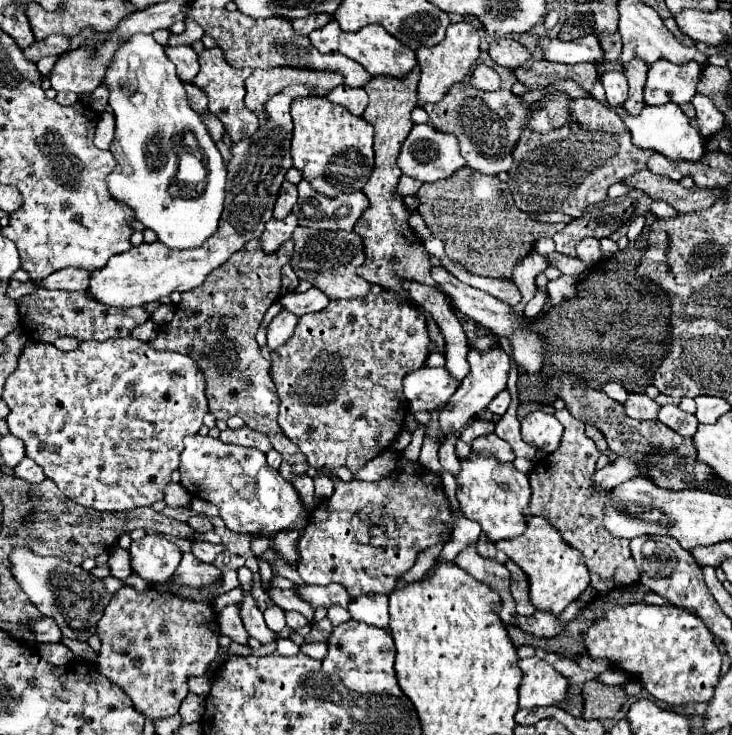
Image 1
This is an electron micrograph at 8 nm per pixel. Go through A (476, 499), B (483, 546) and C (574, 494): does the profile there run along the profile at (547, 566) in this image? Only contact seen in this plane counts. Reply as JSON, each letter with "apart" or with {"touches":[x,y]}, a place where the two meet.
{"A":{"touches":[515,536]},"B":{"touches":[501,551]},"C":{"touches":[562,538]}}

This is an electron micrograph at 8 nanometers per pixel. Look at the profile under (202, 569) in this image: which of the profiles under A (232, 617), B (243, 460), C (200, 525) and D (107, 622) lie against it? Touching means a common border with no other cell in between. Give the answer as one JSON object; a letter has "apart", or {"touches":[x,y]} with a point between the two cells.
{"A":"apart","B":"apart","C":"apart","D":{"touches":[193,588]}}

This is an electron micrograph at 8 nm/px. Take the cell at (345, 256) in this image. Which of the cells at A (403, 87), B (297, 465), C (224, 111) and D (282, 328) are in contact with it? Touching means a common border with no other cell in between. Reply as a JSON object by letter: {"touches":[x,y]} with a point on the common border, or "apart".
{"A":{"touches":[363,260]},"B":{"touches":[292,251]},"C":"apart","D":"apart"}

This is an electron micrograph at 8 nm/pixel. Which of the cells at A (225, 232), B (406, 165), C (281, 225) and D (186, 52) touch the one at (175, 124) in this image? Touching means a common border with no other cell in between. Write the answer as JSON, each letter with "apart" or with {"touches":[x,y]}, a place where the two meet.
{"A":{"touches":[217,224]},"B":"apart","C":"apart","D":{"touches":[173,65]}}

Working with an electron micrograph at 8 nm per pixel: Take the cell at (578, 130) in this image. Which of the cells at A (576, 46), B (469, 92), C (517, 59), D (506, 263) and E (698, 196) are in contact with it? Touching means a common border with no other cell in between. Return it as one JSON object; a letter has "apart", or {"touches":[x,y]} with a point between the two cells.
{"A":"apart","B":{"touches":[539,132]},"C":"apart","D":{"touches":[514,201]},"E":{"touches":[633,174]}}

